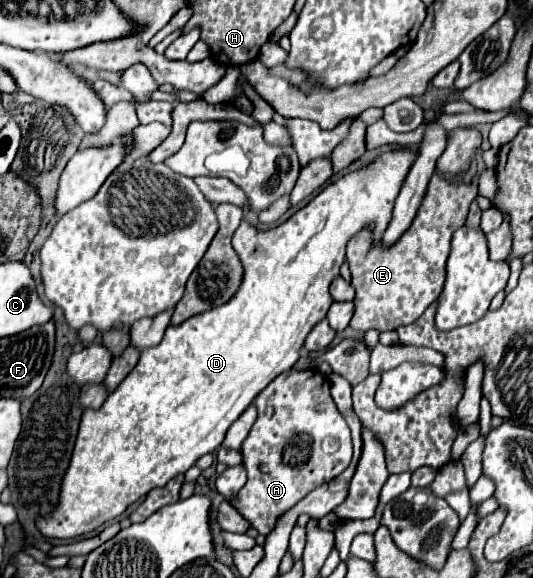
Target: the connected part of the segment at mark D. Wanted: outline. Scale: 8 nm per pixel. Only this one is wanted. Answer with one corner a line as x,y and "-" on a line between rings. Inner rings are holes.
412,147
382,153
370,165
330,183
286,223
270,231
258,231
246,221
240,223
232,237
232,247
244,267
238,291
228,303
190,317
178,327
170,325
156,347
140,353
138,365
116,391
108,395
104,405
96,413
84,411
72,461
64,475
60,509
56,509
52,517
40,521
40,533
56,539
72,539
90,533
98,525
122,515
130,503
144,497
150,489
166,485
168,479
186,473
202,455
220,447
228,427
276,375
288,371
298,361
304,337
326,317
332,305
328,287
340,277
340,267
346,263
348,241
368,227
372,229
374,243
382,239
392,221
394,201
416,155
418,149

